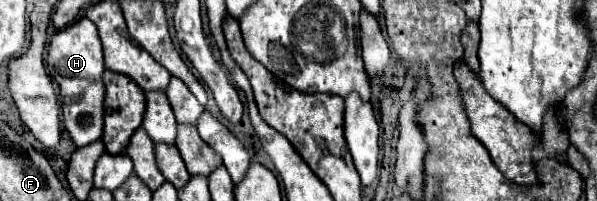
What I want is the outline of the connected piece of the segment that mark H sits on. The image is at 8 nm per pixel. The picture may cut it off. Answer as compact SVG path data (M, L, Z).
M88 18L76 20L68 30L60 30L52 36L48 46L48 72L60 88L62 100L62 122L72 142L82 148L90 142L102 138L102 118L104 118L104 58L102 42L96 26Z

